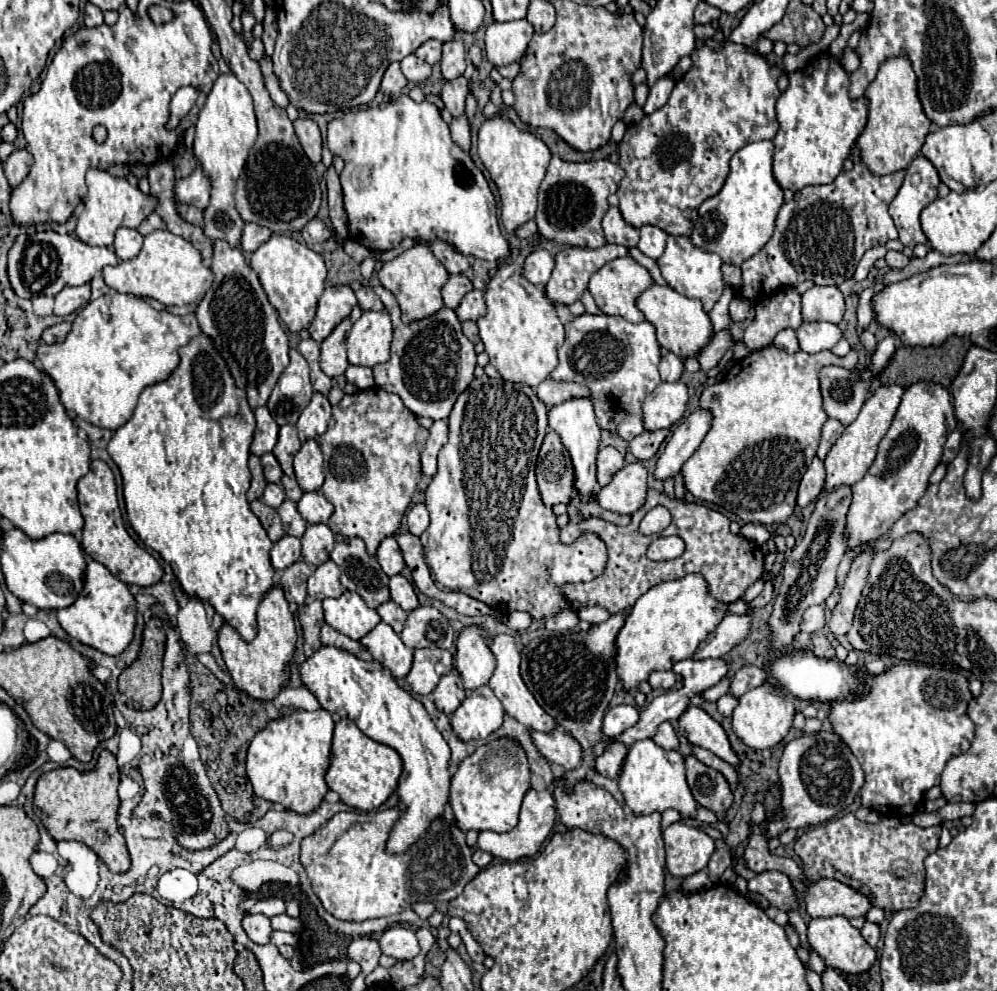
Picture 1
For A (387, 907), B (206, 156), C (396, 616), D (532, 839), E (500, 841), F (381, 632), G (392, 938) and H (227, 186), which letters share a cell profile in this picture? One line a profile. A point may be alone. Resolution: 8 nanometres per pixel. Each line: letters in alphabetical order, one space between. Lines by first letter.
A
B H
C
D E
F
G

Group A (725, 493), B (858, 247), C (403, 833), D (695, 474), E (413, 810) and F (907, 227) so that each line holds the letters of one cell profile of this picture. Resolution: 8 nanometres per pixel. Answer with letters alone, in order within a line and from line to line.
A D
B
C E
F

